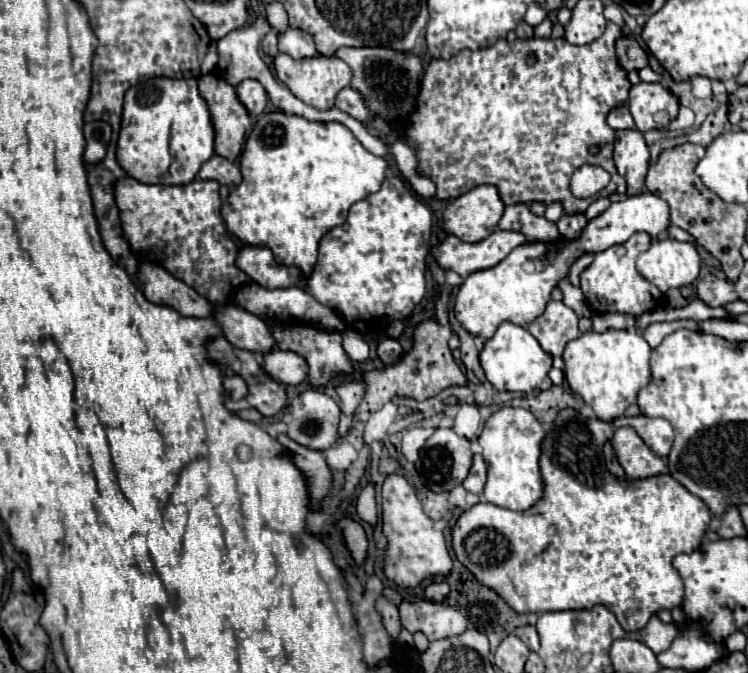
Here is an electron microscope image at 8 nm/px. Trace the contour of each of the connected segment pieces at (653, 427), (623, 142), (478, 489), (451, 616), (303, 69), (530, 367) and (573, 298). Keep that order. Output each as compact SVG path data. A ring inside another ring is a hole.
M644 415L638 417L618 417L614 421L614 427L632 427L642 441L658 455L658 457L668 457L672 441L674 441L674 429L666 419L650 419Z
M638 129L616 131L614 163L616 163L618 173L628 183L626 195L636 195L644 189L648 159L650 159L648 145L646 145L646 141Z
M474 455L474 463L472 463L472 469L470 469L470 475L464 479L464 489L466 491L472 491L472 493L482 493L484 489L484 483L486 483L486 463L484 463L484 457L482 455Z
M428 599L406 601L400 605L402 627L410 633L424 633L428 641L438 641L446 637L456 637L466 631L466 617L450 603L434 603Z
M278 53L274 57L274 69L276 77L304 103L316 107L316 109L330 109L334 105L336 93L346 87L352 79L350 67L340 61L340 59L330 59L330 57L320 57L320 59L304 59L304 61L294 61L286 53Z
M506 321L506 323L502 323L498 327L494 337L490 337L484 343L484 349L480 351L480 365L482 365L484 373L486 373L486 379L498 391L530 393L548 375L548 371L552 367L552 357L540 347L540 343L524 327Z
M562 279L558 287L560 287L562 293L564 293L564 299L562 299L562 301L564 301L570 309L574 309L580 317L590 317L590 309L588 309L588 305L586 305L586 301L584 301L584 293L582 293L578 287L572 287L568 279Z

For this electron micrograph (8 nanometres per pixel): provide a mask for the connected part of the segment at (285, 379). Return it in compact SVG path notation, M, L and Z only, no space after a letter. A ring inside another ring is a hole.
M272 349L268 353L262 355L264 359L264 371L270 377L276 377L276 381L284 383L284 385L298 385L306 379L308 373L308 365L306 361L292 353L292 351L280 351L280 349Z

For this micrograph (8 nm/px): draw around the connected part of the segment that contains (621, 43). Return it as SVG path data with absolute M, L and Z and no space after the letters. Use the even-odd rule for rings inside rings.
M622 35L618 41L616 41L616 55L618 55L618 61L620 61L620 65L626 69L626 71L638 71L638 69L642 69L642 67L646 67L648 65L648 57L646 57L646 53L642 51L642 47L634 41L634 39L630 39L630 37L626 37L626 35Z

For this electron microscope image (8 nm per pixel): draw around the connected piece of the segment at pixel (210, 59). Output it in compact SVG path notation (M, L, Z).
M216 41L211 42L212 43L209 45L208 52L202 61L201 65L202 75L210 73L218 62L217 44L215 43Z

